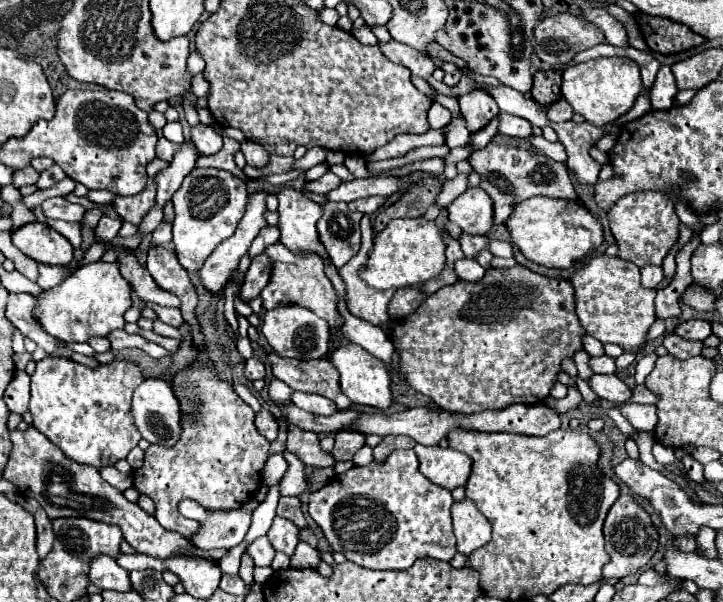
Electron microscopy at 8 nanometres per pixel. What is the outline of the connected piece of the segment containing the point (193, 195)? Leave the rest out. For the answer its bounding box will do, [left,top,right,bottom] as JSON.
[172,167,248,273]

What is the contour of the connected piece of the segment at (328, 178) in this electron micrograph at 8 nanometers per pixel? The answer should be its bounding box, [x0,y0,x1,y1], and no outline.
[304,171,340,193]

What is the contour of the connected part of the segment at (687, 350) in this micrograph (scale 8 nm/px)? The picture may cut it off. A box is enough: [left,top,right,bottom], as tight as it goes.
[662,333,704,359]

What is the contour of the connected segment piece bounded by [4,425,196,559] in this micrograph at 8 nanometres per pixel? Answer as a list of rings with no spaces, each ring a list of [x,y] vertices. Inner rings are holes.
[[[32,425],[26,431],[12,431],[12,451],[10,461],[4,469],[4,479],[14,483],[26,497],[36,499],[50,519],[56,517],[86,517],[94,521],[102,521],[108,525],[118,525],[122,529],[124,539],[138,551],[158,559],[180,557],[182,549],[192,551],[196,549],[186,537],[180,533],[166,531],[154,515],[148,515],[140,509],[138,503],[128,501],[120,489],[112,487],[108,481],[102,479],[100,471],[92,465],[82,465],[68,459],[52,441],[48,441],[38,429]]]

